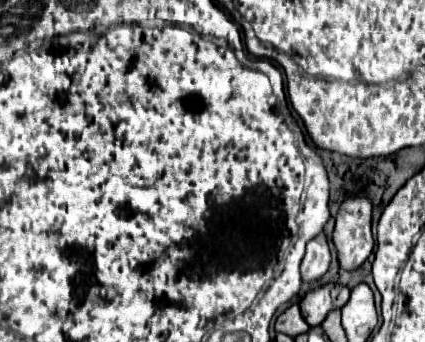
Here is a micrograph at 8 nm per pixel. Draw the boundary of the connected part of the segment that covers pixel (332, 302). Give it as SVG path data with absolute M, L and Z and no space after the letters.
M326 282L324 286L318 286L310 290L302 300L300 300L300 310L302 316L310 326L322 324L326 314L334 308L342 308L348 302L350 288L334 282Z

